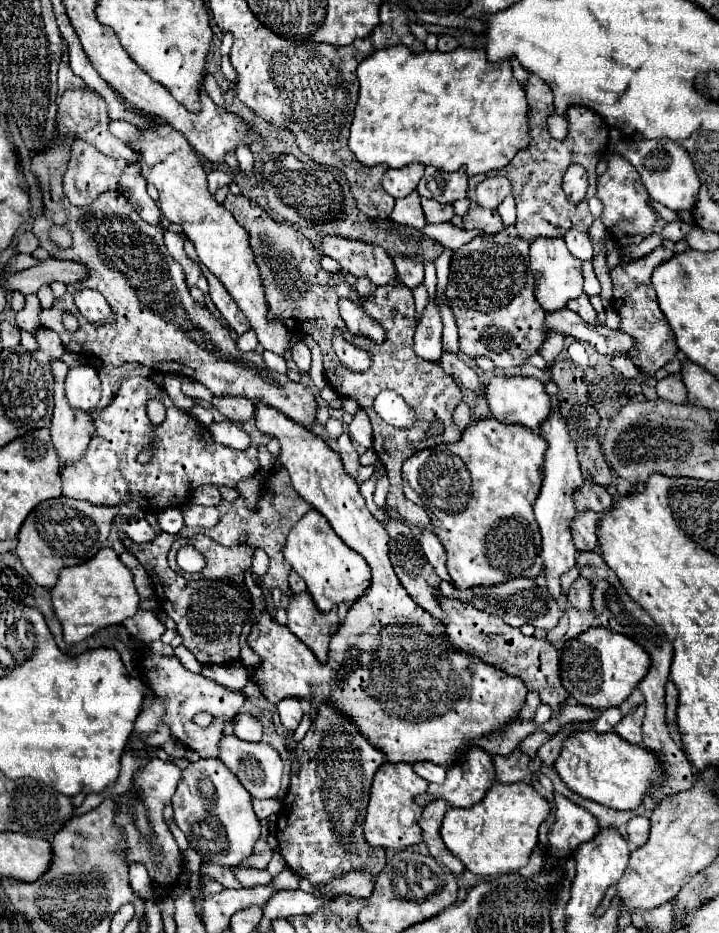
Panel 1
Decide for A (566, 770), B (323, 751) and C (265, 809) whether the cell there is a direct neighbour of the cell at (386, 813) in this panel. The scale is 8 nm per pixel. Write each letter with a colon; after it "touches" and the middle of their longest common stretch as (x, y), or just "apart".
A: apart
B: touches (367, 806)
C: apart

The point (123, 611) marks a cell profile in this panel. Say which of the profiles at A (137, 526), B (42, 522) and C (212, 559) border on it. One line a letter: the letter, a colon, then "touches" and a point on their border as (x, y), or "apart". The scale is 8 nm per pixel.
A: apart
B: touches (75, 565)
C: apart

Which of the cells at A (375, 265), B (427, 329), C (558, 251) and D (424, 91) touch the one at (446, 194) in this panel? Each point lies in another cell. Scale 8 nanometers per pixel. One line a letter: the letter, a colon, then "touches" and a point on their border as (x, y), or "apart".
A: apart
B: apart
C: apart
D: touches (448, 171)

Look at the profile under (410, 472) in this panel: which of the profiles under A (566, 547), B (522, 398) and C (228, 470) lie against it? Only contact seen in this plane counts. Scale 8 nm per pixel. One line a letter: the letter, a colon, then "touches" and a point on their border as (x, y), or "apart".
A: touches (537, 496)
B: touches (514, 423)
C: apart

